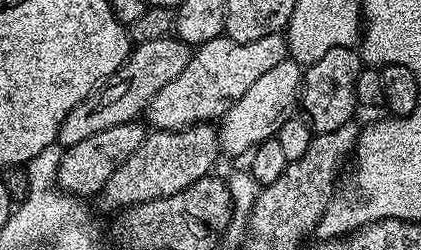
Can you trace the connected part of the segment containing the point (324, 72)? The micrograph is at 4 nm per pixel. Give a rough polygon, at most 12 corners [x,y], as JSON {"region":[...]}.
{"region":[[334,47],[303,70],[300,105],[313,134],[353,120],[362,68]]}

